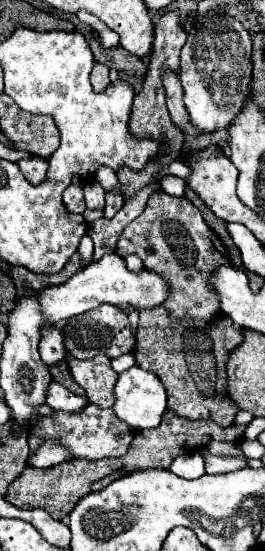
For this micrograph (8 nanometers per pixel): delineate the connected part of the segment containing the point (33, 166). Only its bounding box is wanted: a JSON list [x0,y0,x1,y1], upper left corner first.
[17,157,47,185]

